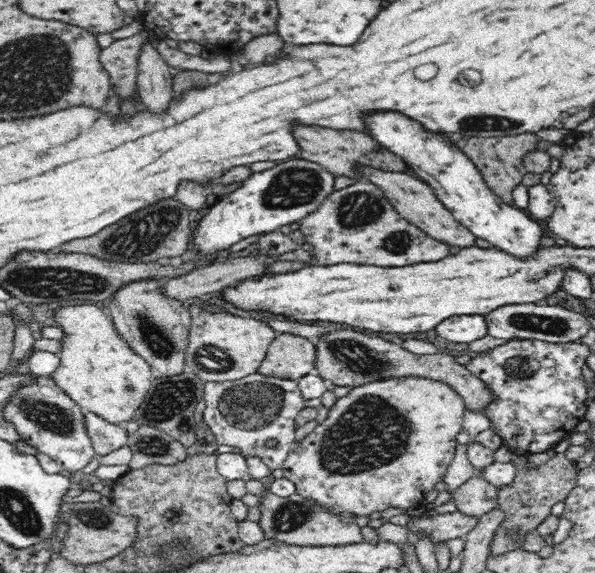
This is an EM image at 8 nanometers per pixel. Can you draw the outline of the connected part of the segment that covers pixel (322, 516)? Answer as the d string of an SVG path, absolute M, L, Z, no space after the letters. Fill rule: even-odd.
M269 491L259 496L260 520L257 522L263 533L263 539L281 541L288 545L300 546L336 546L356 544L363 541L361 528L356 523L347 525L339 522L338 516L328 514L326 509L316 505L311 499L298 495L277 497Z

